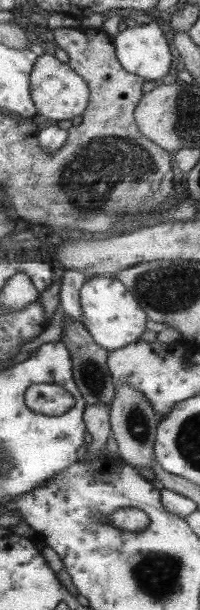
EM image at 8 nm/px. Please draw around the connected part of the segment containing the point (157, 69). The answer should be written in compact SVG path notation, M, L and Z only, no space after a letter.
M152 21L144 26L122 27L113 38L115 55L120 66L130 73L141 76L144 81L162 80L169 73L172 64L173 57L160 24Z

